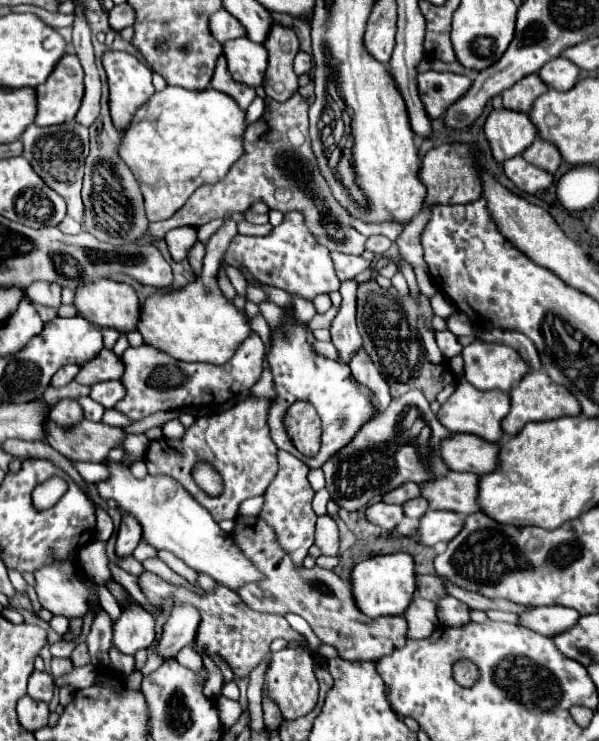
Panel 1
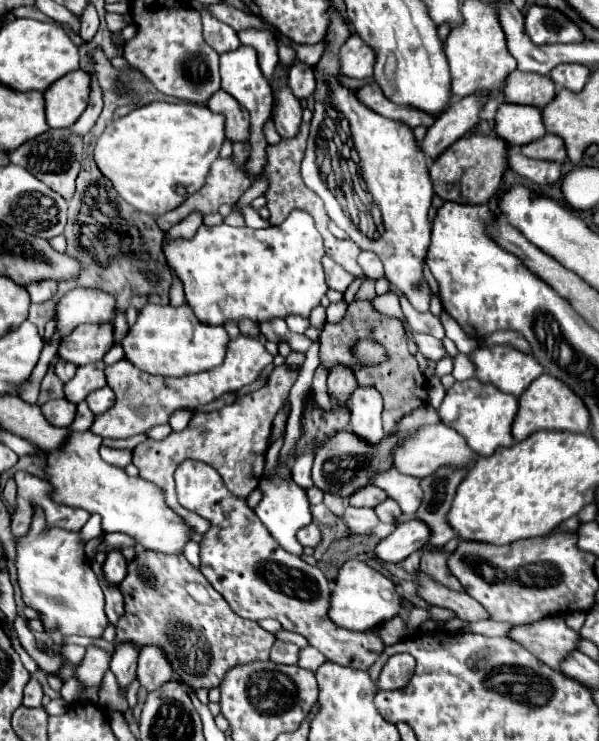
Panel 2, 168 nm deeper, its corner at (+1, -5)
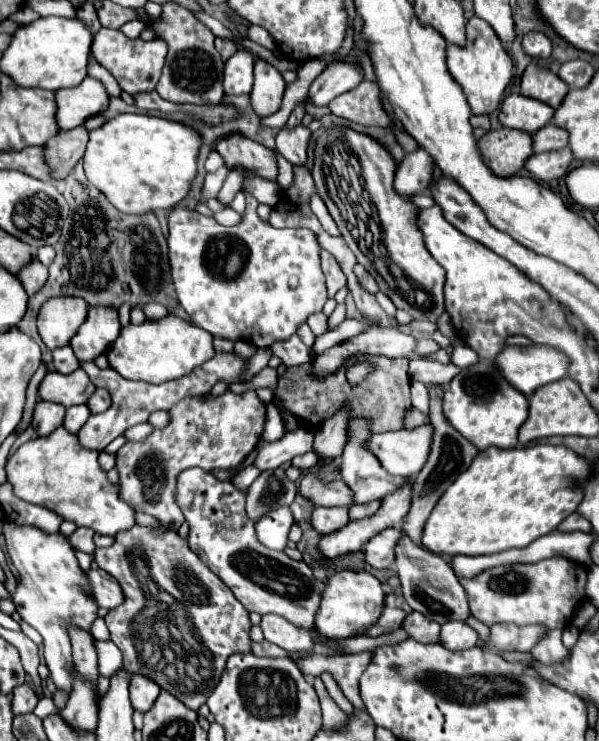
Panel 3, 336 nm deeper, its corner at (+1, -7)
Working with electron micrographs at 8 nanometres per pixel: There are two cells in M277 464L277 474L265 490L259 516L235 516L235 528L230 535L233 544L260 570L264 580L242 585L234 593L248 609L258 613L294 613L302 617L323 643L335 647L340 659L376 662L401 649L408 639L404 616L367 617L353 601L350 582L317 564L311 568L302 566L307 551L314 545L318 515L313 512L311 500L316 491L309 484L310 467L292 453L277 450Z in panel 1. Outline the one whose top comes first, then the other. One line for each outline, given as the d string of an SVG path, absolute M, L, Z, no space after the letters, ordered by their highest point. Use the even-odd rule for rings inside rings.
M277 450L277 474L265 490L264 504L259 512L259 517L265 524L275 530L277 540L283 550L288 550L289 556L296 566L302 566L306 560L307 551L314 545L314 534L318 515L313 512L311 500L315 490L309 484L308 474L310 467L303 461L294 457L292 453Z
M235 516L235 528L231 533L233 544L253 562L253 565L264 575L264 580L250 582L234 590L234 593L244 601L248 609L258 613L272 613L285 616L286 613L294 613L309 623L313 633L326 645L335 647L340 659L346 661L371 661L376 662L381 657L405 646L407 641L408 625L404 616L367 617L360 609L357 609L350 582L347 582L333 572L317 564L314 567L296 566L289 556L288 550L283 550L279 544L275 530L265 524L259 516Z

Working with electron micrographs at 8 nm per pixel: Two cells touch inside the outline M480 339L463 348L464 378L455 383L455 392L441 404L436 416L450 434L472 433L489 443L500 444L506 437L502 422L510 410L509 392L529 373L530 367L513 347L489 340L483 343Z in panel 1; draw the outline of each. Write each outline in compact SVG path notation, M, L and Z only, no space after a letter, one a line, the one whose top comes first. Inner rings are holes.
M481 338L473 340L472 343L463 348L461 355L464 359L464 379L469 381L476 389L483 391L500 390L501 392L511 392L513 387L521 382L521 379L530 371L521 355L503 343L486 340L487 343L480 341Z
M460 378L455 384L455 392L451 394L451 397L445 403L441 404L436 414L439 422L450 431L450 434L472 433L477 437L481 437L481 439L485 439L485 441L489 441L489 443L500 444L502 439L506 437L506 433L502 429L502 422L510 410L509 392L476 389L464 378Z

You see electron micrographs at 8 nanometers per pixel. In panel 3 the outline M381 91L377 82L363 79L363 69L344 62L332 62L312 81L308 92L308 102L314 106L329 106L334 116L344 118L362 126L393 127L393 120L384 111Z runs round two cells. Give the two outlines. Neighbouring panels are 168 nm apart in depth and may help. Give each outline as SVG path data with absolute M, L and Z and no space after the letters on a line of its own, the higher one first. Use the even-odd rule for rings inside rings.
M332 62L312 81L308 92L308 102L314 106L329 104L348 90L352 90L363 79L363 69L344 62Z
M364 79L352 90L339 94L329 104L334 116L362 126L393 127L393 120L384 111L377 82Z

